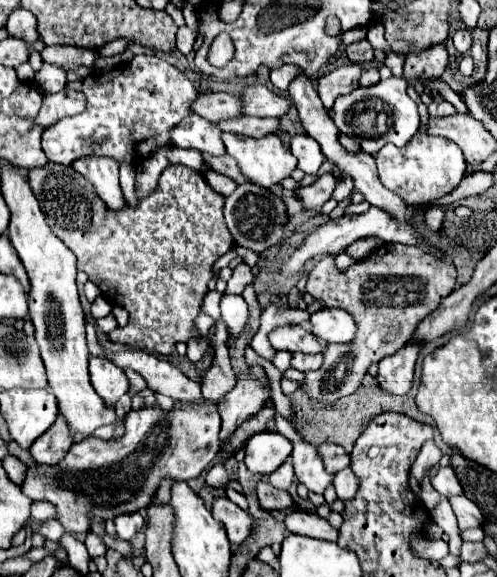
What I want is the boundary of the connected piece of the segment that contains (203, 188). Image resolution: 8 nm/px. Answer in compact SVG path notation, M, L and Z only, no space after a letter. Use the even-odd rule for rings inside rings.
M50 162L48 166L32 168L28 172L28 182L40 202L40 210L44 212L48 226L76 254L78 270L84 270L90 276L110 304L128 310L128 326L112 330L108 334L112 342L144 352L172 354L176 342L202 338L194 320L200 314L204 296L208 294L212 264L234 246L234 238L222 216L224 196L214 192L200 172L180 164L168 166L160 176L158 188L148 198L140 200L138 210L124 206L118 212L106 208L96 192L90 192L90 182L70 166Z

